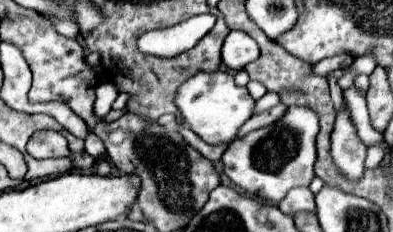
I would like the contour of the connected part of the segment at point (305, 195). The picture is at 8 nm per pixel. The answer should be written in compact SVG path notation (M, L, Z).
M292 188L278 204L278 208L288 216L294 216L296 212L314 212L314 194L310 192L310 188Z

